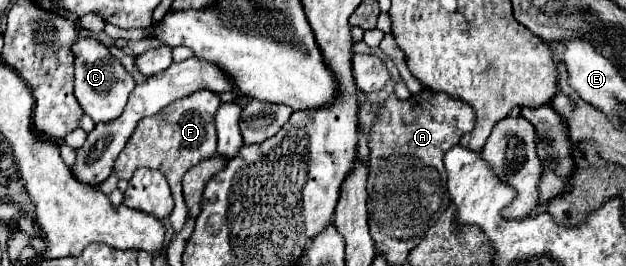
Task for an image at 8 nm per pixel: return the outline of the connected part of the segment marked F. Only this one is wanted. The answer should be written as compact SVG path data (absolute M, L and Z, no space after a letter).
M197 90L181 100L175 100L173 104L165 106L161 112L153 114L151 118L141 118L131 140L119 154L119 160L115 162L113 170L119 180L131 180L131 176L137 168L153 168L153 170L159 170L161 174L165 174L173 200L175 200L175 208L169 216L173 234L179 234L187 222L187 208L185 208L183 194L181 194L183 174L191 166L207 160L209 156L215 156L215 152L217 152L217 132L215 132L213 118L215 118L219 104L221 104L221 100L215 92Z

